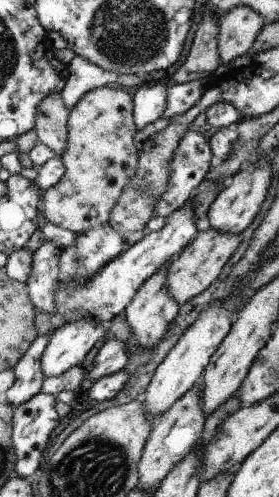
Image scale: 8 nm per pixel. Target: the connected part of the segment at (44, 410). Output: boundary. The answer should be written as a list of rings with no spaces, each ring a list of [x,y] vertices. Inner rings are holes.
[[[39,391],[35,396],[31,396],[27,402],[19,404],[12,410],[12,433],[11,442],[13,444],[13,454],[15,454],[15,472],[21,478],[28,478],[37,468],[39,452],[47,443],[49,434],[55,426],[59,416],[55,410],[56,396],[43,394]]]

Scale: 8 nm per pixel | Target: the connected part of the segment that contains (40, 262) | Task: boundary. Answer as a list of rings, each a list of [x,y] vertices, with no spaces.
[[[42,242],[32,252],[31,270],[24,282],[34,312],[55,314],[55,286],[57,286],[58,260],[61,249],[53,242]]]

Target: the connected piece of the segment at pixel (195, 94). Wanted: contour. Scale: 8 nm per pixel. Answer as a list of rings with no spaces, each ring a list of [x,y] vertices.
[[[205,79],[181,83],[167,87],[165,110],[161,118],[173,118],[185,110],[189,110],[203,94]]]

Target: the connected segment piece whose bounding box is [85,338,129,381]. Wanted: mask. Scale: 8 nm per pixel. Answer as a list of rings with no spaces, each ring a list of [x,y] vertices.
[[[111,338],[104,341],[92,360],[91,370],[85,372],[85,378],[96,381],[103,376],[119,372],[127,364],[127,354],[129,352],[123,340]]]

